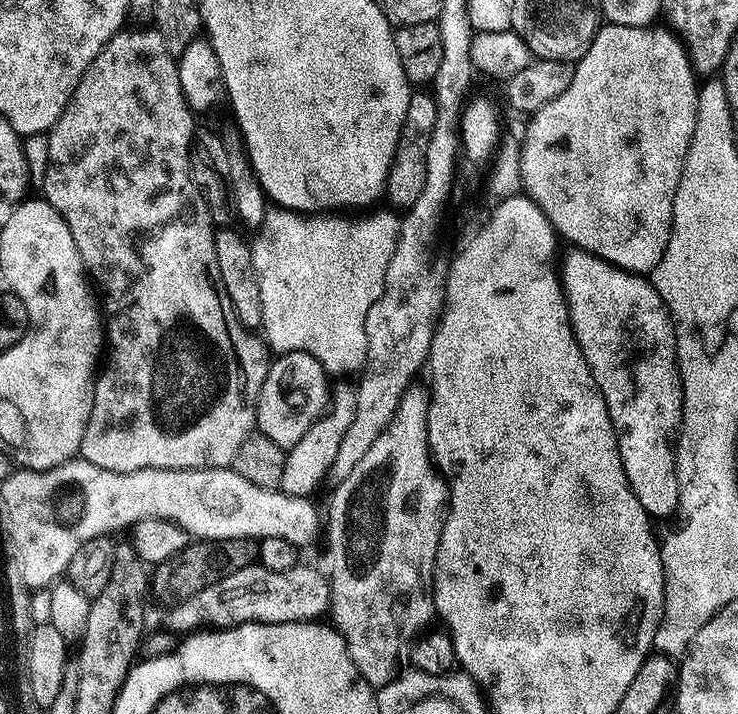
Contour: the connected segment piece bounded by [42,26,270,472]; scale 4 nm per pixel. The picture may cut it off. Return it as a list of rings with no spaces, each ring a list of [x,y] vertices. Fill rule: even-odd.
[[[155,27],[128,31],[115,32],[110,42],[106,42],[106,46],[98,54],[98,58],[90,62],[66,110],[62,110],[58,122],[47,133],[48,168],[42,177],[43,199],[47,200],[50,206],[54,206],[54,210],[58,210],[58,214],[70,228],[70,234],[74,234],[74,246],[78,246],[84,271],[95,281],[98,288],[100,283],[100,288],[104,291],[102,312],[106,317],[108,349],[96,378],[94,406],[90,410],[90,422],[86,422],[86,430],[82,434],[82,446],[78,456],[86,462],[94,462],[94,466],[102,470],[115,472],[133,472],[147,468],[231,468],[234,454],[238,454],[238,446],[242,446],[242,442],[246,442],[246,438],[251,436],[256,428],[256,403],[260,397],[262,382],[268,373],[270,349],[253,329],[238,322],[234,306],[230,306],[230,298],[226,298],[222,274],[218,274],[218,257],[214,255],[216,228],[204,195],[192,181],[192,167],[188,161],[194,135],[194,112],[189,108],[182,86],[179,85],[177,57],[168,53],[166,42],[162,42],[162,34],[157,32]]]

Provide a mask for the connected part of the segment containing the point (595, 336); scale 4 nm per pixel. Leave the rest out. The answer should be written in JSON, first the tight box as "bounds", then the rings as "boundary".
{"bounds":[558,247,684,517],"boundary":[[[569,247],[567,251],[558,264],[560,287],[564,290],[568,317],[582,350],[582,358],[586,358],[586,366],[590,366],[590,374],[594,374],[598,390],[602,390],[630,490],[634,490],[634,498],[642,502],[649,517],[671,517],[678,506],[674,445],[684,417],[684,387],[676,361],[676,324],[651,279],[622,270],[594,254],[583,252],[581,248]]]}

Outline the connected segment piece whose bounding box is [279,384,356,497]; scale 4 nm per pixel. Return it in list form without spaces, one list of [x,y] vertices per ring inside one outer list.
[[[352,384],[338,385],[332,392],[332,404],[330,400],[324,415],[316,419],[314,426],[310,426],[310,430],[306,430],[306,434],[302,434],[302,438],[298,438],[298,442],[293,448],[287,449],[286,466],[282,470],[279,491],[291,496],[311,497],[313,495],[312,491],[319,486],[320,479],[323,481],[328,475],[330,466],[338,454],[338,446],[342,446],[342,438],[354,418],[355,409],[355,387]]]

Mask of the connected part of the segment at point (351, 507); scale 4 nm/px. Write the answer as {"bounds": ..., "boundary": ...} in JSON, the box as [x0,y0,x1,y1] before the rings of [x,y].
{"bounds":[326,382,448,690],"boundary":[[[413,382],[404,390],[404,393],[401,394],[401,400],[398,402],[397,412],[386,428],[378,434],[374,446],[370,446],[370,450],[366,450],[366,454],[362,454],[362,459],[358,461],[358,466],[354,466],[354,470],[350,470],[350,475],[333,487],[336,489],[333,490],[332,501],[328,504],[328,516],[326,512],[328,560],[332,563],[332,574],[330,572],[330,615],[332,614],[332,617],[330,620],[336,631],[343,636],[348,647],[348,657],[354,662],[358,674],[362,674],[362,678],[366,678],[366,682],[376,690],[396,679],[396,668],[402,663],[400,651],[403,650],[404,652],[406,645],[415,641],[429,627],[427,624],[436,616],[436,603],[432,597],[432,575],[434,574],[436,551],[438,550],[438,542],[442,538],[444,518],[448,506],[448,482],[440,475],[432,459],[432,450],[428,447],[428,415],[430,414],[431,401],[432,393],[427,383]]]}

